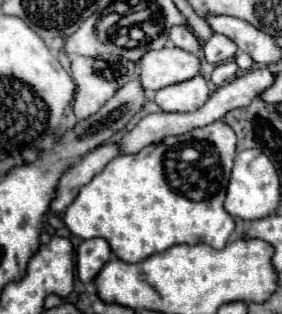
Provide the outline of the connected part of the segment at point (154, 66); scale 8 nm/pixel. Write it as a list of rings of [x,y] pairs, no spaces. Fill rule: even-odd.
[[[173,45],[159,51],[147,51],[137,65],[141,71],[141,83],[147,91],[157,91],[167,85],[193,79],[201,71],[201,61],[197,55]]]

